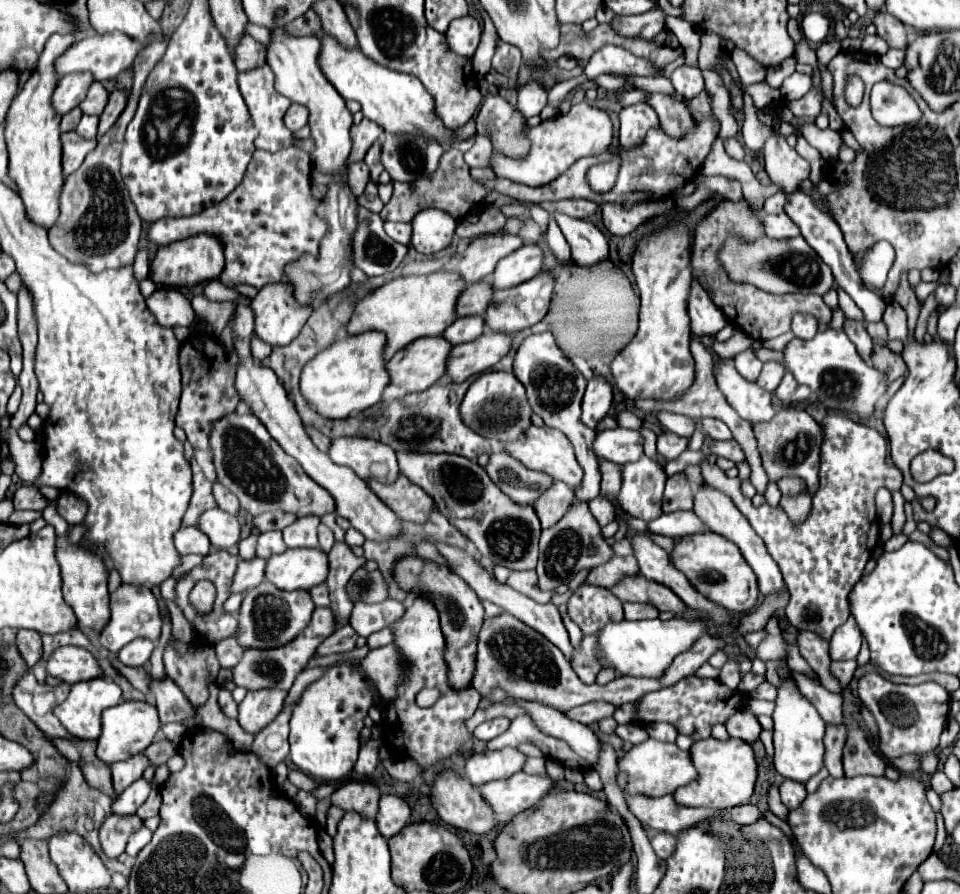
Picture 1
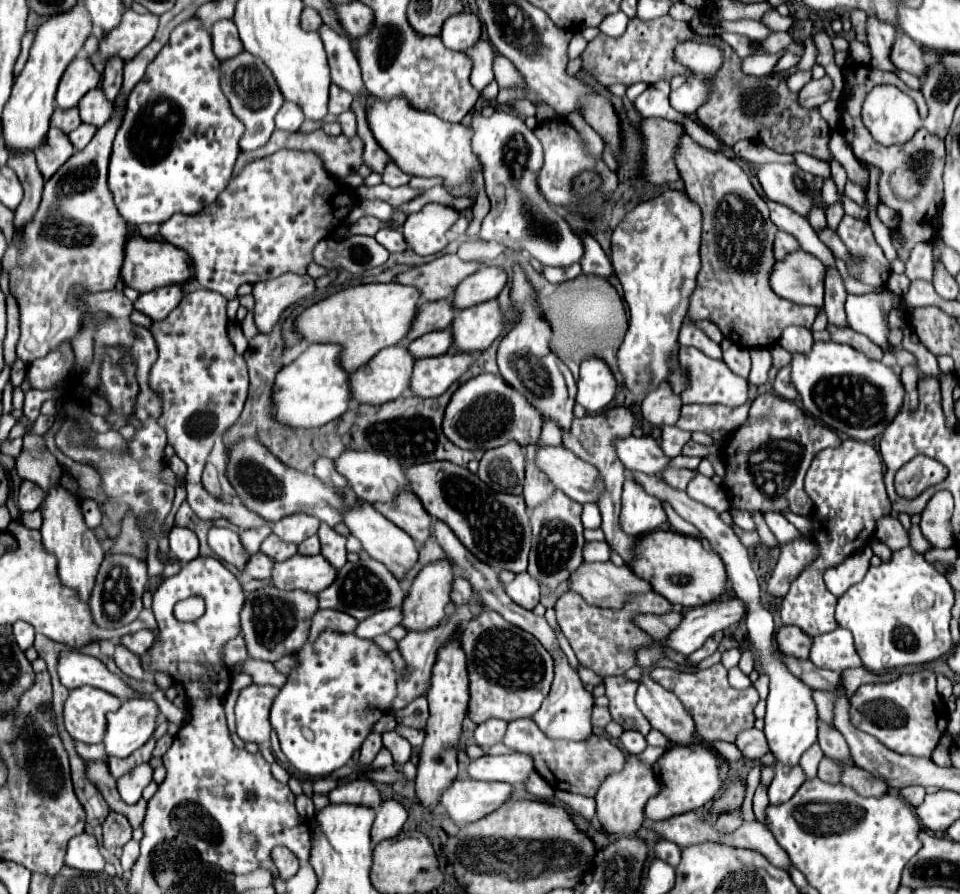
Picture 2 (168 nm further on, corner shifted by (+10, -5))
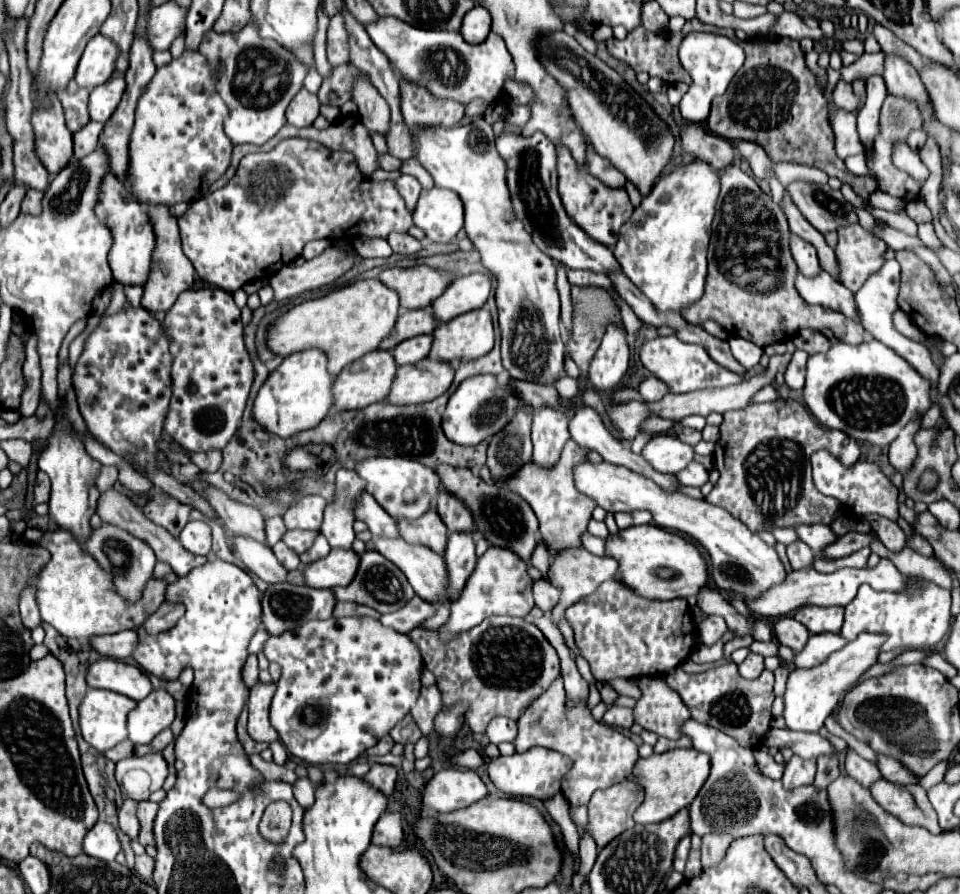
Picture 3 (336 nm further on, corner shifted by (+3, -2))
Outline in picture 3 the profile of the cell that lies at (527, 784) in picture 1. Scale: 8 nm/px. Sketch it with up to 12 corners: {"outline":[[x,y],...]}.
{"outline":[[439,770],[421,792],[419,817],[487,796],[473,770]]}

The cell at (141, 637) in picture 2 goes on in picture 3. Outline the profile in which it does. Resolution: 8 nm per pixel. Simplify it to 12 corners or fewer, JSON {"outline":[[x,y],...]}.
{"outline":[[163,602],[143,630],[157,634],[175,626],[185,614],[181,602]]}

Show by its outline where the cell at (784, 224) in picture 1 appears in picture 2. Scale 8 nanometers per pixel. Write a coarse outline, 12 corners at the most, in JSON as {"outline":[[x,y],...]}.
{"outline":[[786,231],[774,239],[774,257],[784,259],[798,249],[798,239]]}

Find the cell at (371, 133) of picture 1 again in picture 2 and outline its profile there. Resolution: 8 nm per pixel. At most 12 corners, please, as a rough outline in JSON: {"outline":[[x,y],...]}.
{"outline":[[274,131],[264,149],[240,153],[244,163],[280,149],[312,151],[334,177],[348,177],[362,165],[358,135],[330,137]]}

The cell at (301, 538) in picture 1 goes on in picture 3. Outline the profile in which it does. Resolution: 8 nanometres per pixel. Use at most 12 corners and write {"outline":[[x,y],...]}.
{"outline":[[299,498],[283,516],[287,530],[319,530],[325,498]]}

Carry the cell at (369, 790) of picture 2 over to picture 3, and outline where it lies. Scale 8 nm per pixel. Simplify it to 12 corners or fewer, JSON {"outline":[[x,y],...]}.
{"outline":[[373,764],[365,780],[383,794],[391,794],[397,768]]}

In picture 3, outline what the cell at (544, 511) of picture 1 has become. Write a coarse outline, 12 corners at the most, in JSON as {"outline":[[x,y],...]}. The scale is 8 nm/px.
{"outline":[[543,406],[533,418],[533,460],[557,462],[569,438],[563,410]]}

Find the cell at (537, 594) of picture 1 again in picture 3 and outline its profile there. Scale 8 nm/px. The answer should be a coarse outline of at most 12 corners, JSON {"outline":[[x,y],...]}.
{"outline":[[549,580],[533,584],[535,604],[549,612],[559,602],[561,594]]}

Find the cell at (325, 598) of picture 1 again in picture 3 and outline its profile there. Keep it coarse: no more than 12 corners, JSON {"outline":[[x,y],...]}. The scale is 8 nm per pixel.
{"outline":[[377,550],[361,556],[337,600],[395,612],[415,596],[403,572]]}

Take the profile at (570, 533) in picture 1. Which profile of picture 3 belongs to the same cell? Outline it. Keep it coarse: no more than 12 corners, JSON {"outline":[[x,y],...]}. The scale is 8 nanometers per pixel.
{"outline":[[587,448],[527,462],[505,482],[533,508],[553,552],[581,546],[597,506],[575,488]]}

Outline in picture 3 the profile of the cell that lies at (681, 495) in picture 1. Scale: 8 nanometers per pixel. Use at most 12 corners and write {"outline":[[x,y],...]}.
{"outline":[[691,462],[677,474],[685,486],[707,482],[707,470],[699,462]]}

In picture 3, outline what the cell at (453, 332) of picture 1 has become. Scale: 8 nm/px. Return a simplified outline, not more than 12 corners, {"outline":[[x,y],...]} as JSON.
{"outline":[[413,336],[391,354],[397,366],[415,364],[431,350],[431,336]]}

